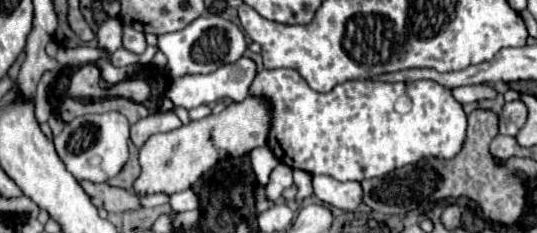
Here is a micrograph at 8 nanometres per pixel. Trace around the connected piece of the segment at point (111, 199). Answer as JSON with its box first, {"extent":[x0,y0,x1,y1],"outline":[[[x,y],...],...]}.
{"extent":[80,180,140,212],"outline":[[[82,180],[80,186],[84,188],[84,192],[90,196],[92,204],[96,208],[104,208],[108,212],[126,212],[126,210],[138,210],[140,202],[138,198],[122,188],[114,188],[108,184],[94,184],[88,180]]]}

